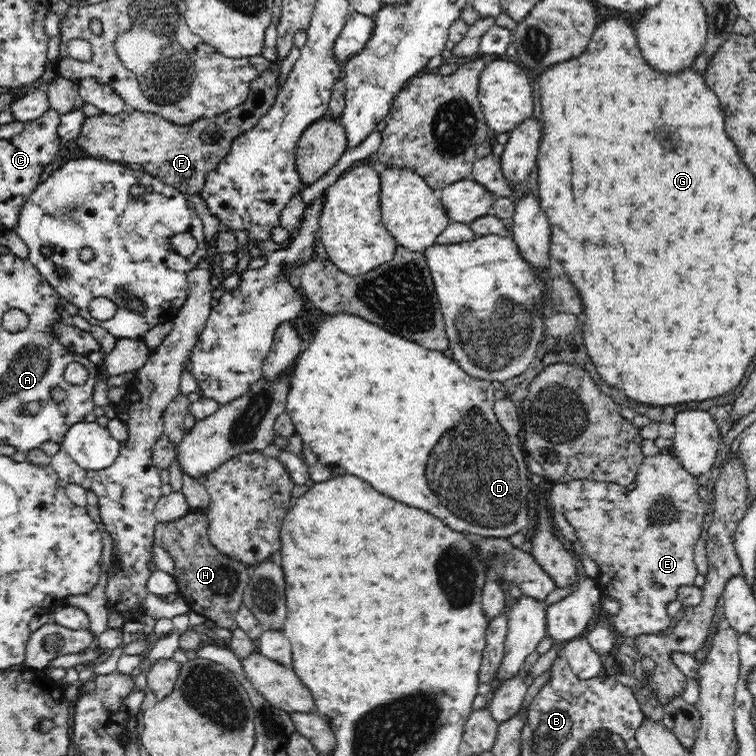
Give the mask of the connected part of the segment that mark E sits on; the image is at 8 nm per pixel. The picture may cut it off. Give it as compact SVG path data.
M662 452L645 457L640 463L635 482L636 489L630 491L614 482L572 480L566 484L554 483L553 489L547 493L552 510L564 516L576 529L586 554L598 563L600 574L596 582L600 591L620 601L620 610L617 616L611 618L610 626L627 641L650 633L668 633L671 617L665 606L676 599L680 586L694 585L699 575L694 563L694 546L702 538L704 518L713 512L712 501L701 489L695 475L686 471L673 455Z

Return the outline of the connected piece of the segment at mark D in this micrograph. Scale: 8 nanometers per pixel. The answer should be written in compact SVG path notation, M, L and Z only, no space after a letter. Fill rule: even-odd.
M323 313L320 320L316 322L315 330L310 334L308 348L297 356L288 379L289 389L285 412L291 416L296 432L302 438L303 449L300 455L304 459L304 463L308 465L311 480L314 483L328 480L342 473L353 474L370 483L376 490L386 492L388 496L392 496L408 506L424 508L426 512L432 512L434 516L444 520L450 528L469 534L508 539L528 526L528 498L526 496L528 496L531 484L528 480L526 466L527 455L520 450L517 441L513 440L502 428L495 415L493 409L495 390L492 383L472 378L454 362L454 359L444 356L440 351L429 350L424 345L405 339L399 334L392 334L381 326L364 320L364 317L360 317L356 313ZM438 476L442 476L440 478L442 486L438 486L436 492L430 492L430 488L440 482Z

